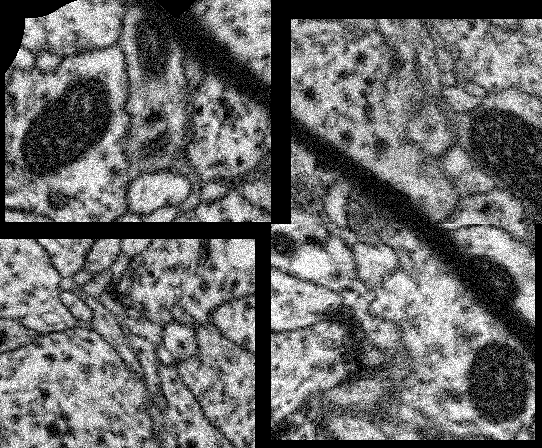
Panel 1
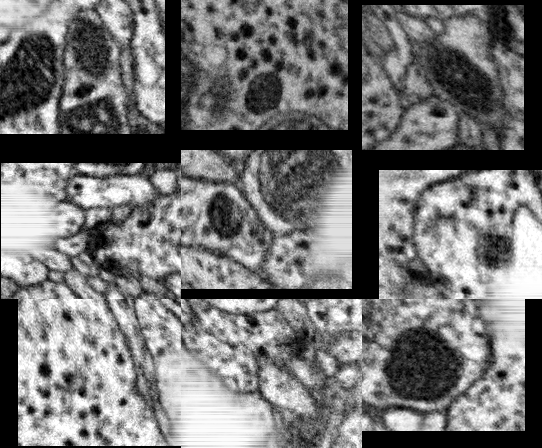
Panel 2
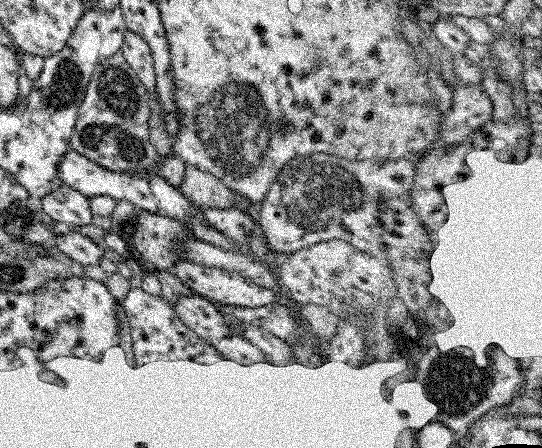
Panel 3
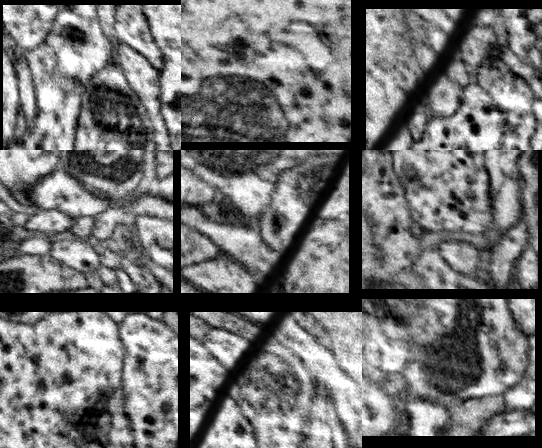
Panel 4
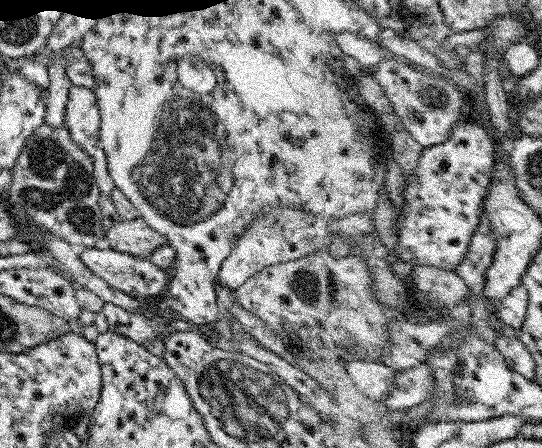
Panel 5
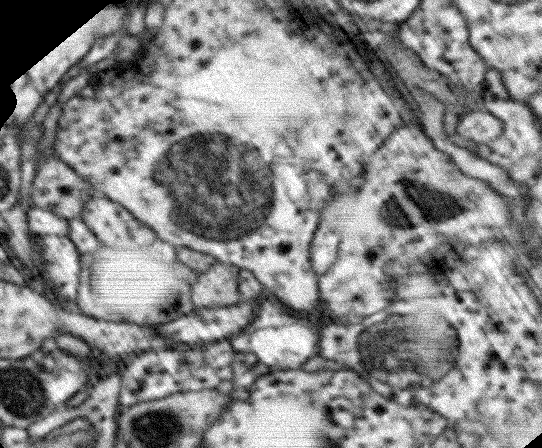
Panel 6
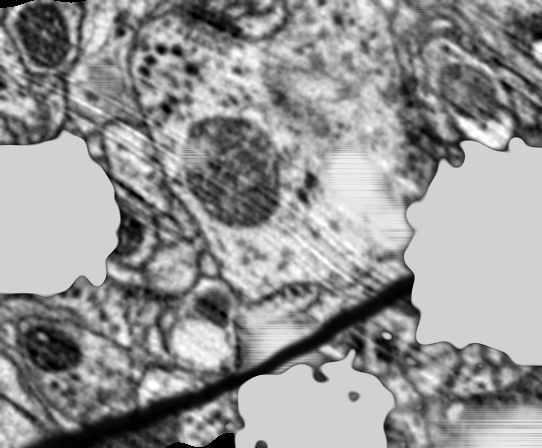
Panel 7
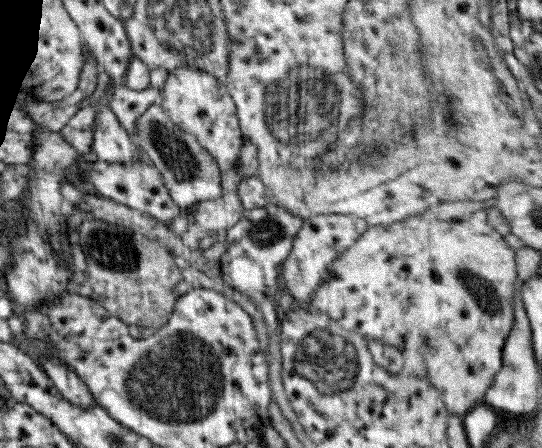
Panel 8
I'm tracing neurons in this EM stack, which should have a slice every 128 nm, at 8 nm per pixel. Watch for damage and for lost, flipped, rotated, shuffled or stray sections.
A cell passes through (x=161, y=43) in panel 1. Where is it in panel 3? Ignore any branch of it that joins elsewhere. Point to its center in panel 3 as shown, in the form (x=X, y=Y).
(x=112, y=117)

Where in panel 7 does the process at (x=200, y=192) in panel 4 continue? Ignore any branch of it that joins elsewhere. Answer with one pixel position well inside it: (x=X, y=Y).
(x=172, y=269)

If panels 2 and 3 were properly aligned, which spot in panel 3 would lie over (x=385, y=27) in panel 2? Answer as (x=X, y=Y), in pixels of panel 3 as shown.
(x=425, y=27)

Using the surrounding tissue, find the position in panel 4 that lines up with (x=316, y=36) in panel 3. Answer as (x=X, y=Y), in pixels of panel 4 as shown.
(x=304, y=31)

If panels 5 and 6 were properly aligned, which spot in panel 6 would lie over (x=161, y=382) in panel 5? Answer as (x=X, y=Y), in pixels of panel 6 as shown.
(x=329, y=386)

